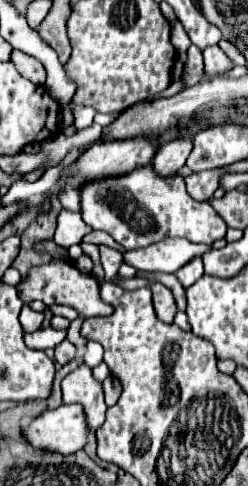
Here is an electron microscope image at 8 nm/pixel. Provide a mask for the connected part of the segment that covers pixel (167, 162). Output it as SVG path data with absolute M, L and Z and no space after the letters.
M188 138L162 144L158 148L158 152L154 154L154 160L152 160L154 172L158 172L158 176L178 174L186 162L190 150L192 150L192 140L188 140Z

